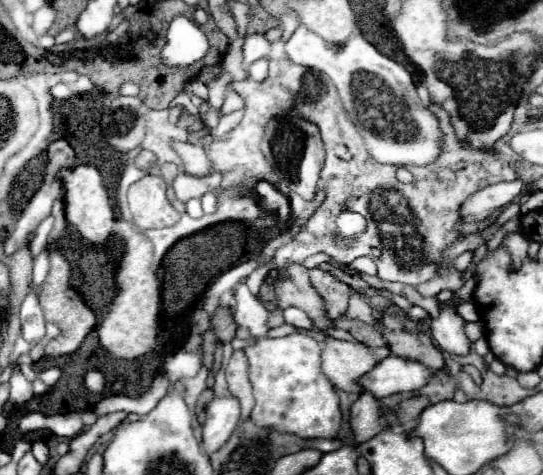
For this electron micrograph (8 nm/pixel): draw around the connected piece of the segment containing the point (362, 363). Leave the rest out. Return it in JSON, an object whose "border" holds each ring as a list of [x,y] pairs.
{"border":[[[327,336],[321,360],[323,374],[331,380],[335,388],[345,392],[363,392],[361,386],[355,384],[355,380],[375,366],[375,348]]]}

